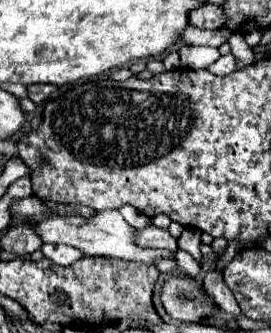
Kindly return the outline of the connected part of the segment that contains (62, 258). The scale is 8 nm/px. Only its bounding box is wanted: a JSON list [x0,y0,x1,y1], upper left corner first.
[41,243,83,267]

